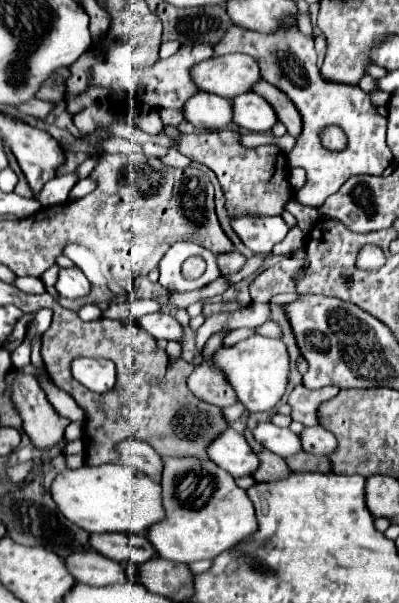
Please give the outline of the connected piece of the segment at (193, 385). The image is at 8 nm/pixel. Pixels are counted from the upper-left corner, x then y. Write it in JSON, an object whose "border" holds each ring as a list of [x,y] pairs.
{"border":[[[215,332],[205,348],[203,348],[203,362],[193,370],[193,374],[187,378],[187,386],[189,390],[215,406],[227,408],[237,404],[237,394],[233,390],[233,386],[229,386],[229,382],[225,382],[225,374],[221,374],[221,370],[217,370],[215,362],[213,362],[213,354],[215,350],[223,348],[223,338],[227,332]]]}

